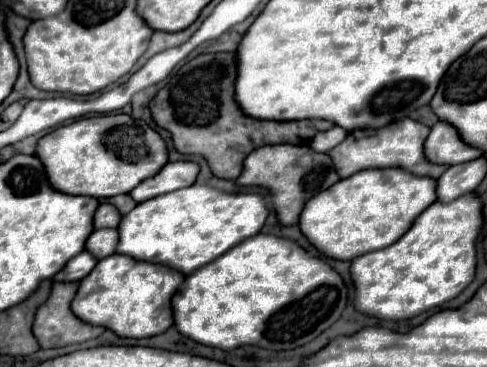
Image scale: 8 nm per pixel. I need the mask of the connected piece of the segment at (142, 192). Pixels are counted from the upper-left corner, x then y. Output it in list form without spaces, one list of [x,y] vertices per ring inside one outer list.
[[[192,160],[168,162],[156,176],[140,182],[130,194],[136,202],[144,202],[154,196],[192,186],[198,178],[198,172],[200,172],[200,166]]]

